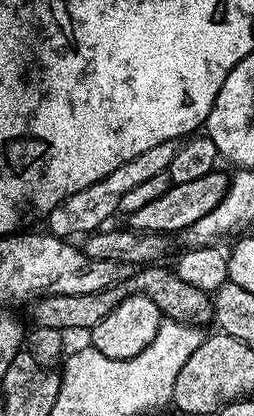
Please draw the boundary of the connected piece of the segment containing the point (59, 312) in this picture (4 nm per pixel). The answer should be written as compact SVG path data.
M140 267L131 275L123 278L119 283L108 289L98 291L94 295L50 295L38 297L31 302L32 325L37 329L84 329L90 331L100 323L118 303L129 293L145 293L160 308L165 318L182 321L185 325L204 327L213 320L212 302L209 294L201 291L198 287L190 287L190 283L182 283L178 275L171 268L164 267Z

